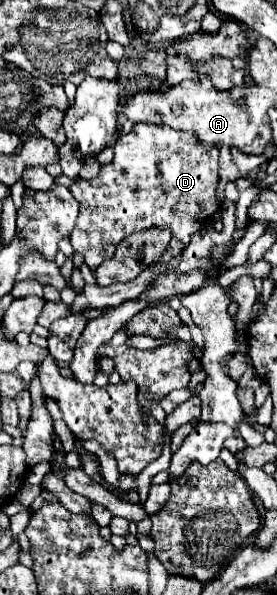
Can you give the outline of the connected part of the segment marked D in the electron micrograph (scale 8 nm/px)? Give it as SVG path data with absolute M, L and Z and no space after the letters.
M135 123L127 135L117 139L113 149L113 161L103 165L95 179L75 179L69 187L81 205L71 245L95 273L131 233L169 225L171 243L157 261L167 263L187 247L195 231L201 231L201 223L211 221L221 209L215 197L219 185L219 149L201 147L185 131L173 131L157 123Z

